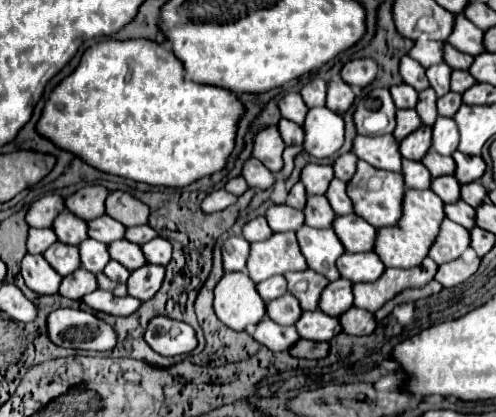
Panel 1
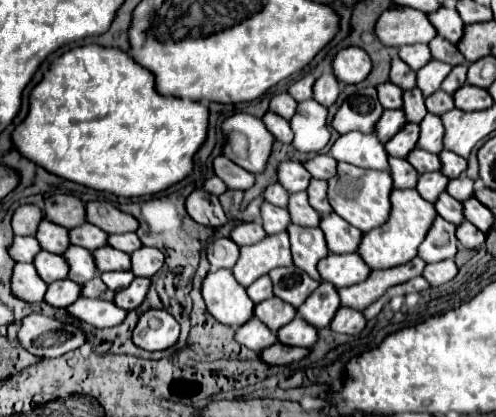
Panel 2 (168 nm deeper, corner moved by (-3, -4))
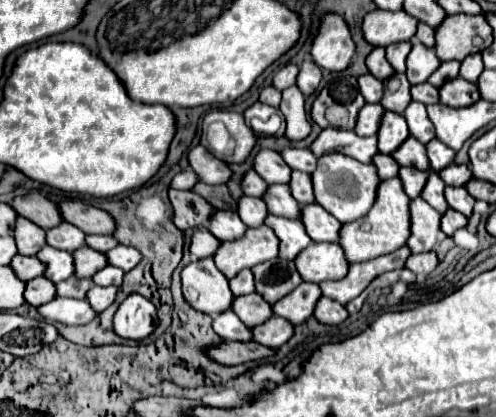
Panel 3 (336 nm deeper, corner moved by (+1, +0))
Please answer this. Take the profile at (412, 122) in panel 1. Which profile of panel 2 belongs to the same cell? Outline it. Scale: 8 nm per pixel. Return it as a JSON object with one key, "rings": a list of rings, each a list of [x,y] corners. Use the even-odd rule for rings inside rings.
{"rings":[[[385,110],[381,122],[377,122],[377,136],[381,136],[381,142],[389,142],[389,138],[393,138],[405,124],[407,118],[403,110]]]}

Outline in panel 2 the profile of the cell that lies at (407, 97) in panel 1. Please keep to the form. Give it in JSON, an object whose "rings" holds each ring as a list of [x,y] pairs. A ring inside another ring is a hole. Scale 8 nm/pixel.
{"rings":[[[385,82],[377,86],[379,90],[379,102],[385,108],[401,108],[403,106],[403,90],[395,86],[393,82]]]}

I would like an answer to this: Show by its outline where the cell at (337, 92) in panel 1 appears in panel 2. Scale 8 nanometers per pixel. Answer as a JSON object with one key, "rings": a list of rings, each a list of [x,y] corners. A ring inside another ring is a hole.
{"rings":[[[325,72],[319,76],[319,80],[315,82],[315,90],[313,90],[313,100],[317,100],[319,104],[323,104],[325,108],[333,106],[341,94],[341,88],[339,88],[339,82],[337,78],[333,76],[333,72]]]}

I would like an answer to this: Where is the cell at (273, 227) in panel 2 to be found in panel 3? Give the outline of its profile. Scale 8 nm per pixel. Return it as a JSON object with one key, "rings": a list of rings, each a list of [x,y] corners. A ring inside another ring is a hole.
{"rings":[[[241,196],[237,200],[237,214],[249,228],[257,228],[265,222],[265,216],[269,214],[265,210],[265,202],[261,198],[251,198],[251,196]]]}

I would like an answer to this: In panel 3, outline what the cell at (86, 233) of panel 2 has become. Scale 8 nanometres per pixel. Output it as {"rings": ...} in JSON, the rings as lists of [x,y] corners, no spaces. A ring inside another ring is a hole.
{"rings":[[[61,222],[47,232],[47,244],[57,250],[73,252],[77,250],[77,244],[85,244],[85,232],[77,230],[75,226],[69,226],[67,222]]]}

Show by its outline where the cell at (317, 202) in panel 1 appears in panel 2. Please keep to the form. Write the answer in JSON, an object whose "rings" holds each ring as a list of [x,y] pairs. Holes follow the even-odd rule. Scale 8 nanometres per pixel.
{"rings":[[[291,194],[287,210],[291,214],[293,224],[319,226],[319,222],[321,222],[321,214],[317,214],[317,210],[309,204],[307,194]]]}

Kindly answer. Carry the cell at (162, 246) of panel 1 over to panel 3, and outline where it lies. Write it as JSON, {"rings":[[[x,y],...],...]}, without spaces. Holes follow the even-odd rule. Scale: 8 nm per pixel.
{"rings":[[[115,246],[113,250],[105,252],[105,258],[109,266],[117,266],[127,272],[133,266],[137,266],[137,262],[141,260],[141,254],[137,254],[137,250],[133,250],[131,246]]]}

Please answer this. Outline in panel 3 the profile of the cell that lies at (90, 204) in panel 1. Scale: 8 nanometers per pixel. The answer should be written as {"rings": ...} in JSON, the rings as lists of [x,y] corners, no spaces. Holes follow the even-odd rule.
{"rings":[[[33,192],[25,196],[15,196],[11,202],[11,208],[17,212],[17,216],[23,216],[37,224],[43,230],[49,230],[57,224],[61,224],[61,216],[57,214],[57,204],[47,200],[45,196]]]}

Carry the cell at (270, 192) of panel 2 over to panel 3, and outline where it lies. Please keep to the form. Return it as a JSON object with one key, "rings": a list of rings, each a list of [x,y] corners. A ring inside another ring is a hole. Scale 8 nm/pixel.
{"rings":[[[247,170],[241,180],[243,194],[247,194],[247,196],[261,196],[265,192],[265,186],[267,186],[267,182],[255,170]]]}

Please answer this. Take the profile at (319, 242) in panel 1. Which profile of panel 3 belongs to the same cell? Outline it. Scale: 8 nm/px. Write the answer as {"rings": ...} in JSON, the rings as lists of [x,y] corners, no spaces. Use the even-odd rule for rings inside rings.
{"rings":[[[269,214],[265,218],[265,224],[275,232],[279,238],[279,258],[293,260],[305,246],[311,244],[311,238],[305,234],[305,228],[301,226],[301,220],[289,220],[281,216]]]}

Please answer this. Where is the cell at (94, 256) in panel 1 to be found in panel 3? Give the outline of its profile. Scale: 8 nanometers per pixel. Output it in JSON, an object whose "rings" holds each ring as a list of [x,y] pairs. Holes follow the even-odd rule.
{"rings":[[[43,246],[37,252],[37,258],[47,266],[43,276],[51,282],[61,282],[73,276],[73,256],[65,250],[53,250],[51,246]]]}

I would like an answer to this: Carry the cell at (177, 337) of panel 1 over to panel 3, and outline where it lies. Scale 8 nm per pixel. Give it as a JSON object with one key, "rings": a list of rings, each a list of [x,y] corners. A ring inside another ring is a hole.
{"rings":[[[129,294],[113,316],[115,334],[131,340],[141,340],[153,332],[157,324],[155,306],[141,294]]]}

